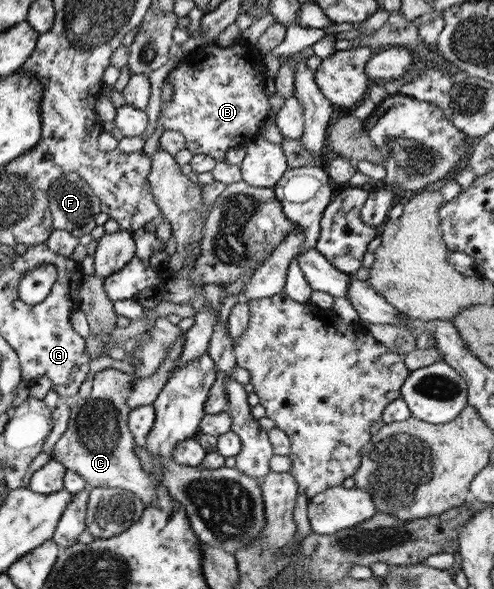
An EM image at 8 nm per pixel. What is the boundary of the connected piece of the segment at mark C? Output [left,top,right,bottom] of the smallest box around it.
[50,331,185,507]

